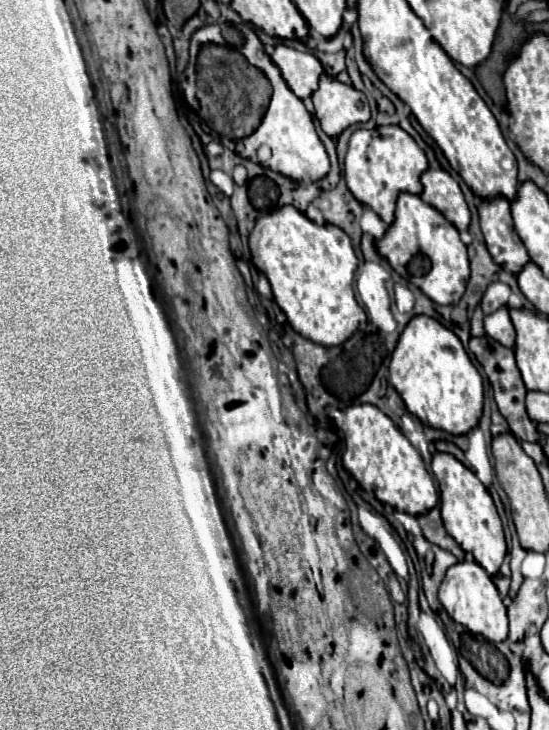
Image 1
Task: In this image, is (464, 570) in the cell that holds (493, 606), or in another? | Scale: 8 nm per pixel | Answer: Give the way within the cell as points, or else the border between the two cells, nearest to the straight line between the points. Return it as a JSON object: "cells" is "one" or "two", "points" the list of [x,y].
{"cells":"one","points":[[481,599]]}

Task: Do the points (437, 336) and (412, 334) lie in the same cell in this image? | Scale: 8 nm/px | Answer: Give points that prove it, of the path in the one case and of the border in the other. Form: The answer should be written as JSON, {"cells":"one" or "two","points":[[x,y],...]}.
{"cells":"one","points":[[413,341]]}

